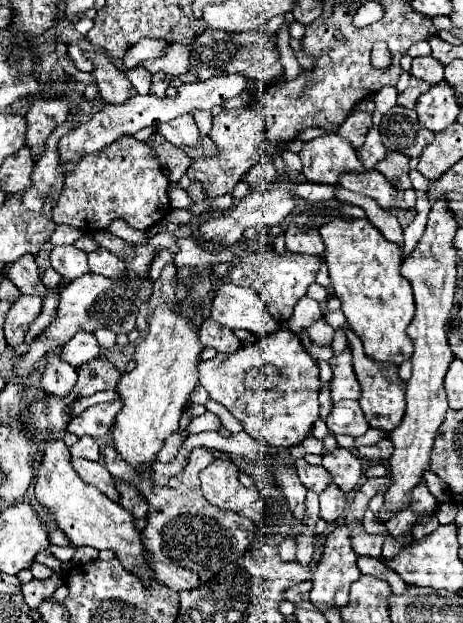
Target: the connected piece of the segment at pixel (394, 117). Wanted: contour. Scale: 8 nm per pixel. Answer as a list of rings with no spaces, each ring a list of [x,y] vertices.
[[[393,106],[379,124],[381,140],[387,150],[397,150],[409,158],[417,158],[421,150],[433,142],[433,132],[417,122],[417,112],[405,106]]]

